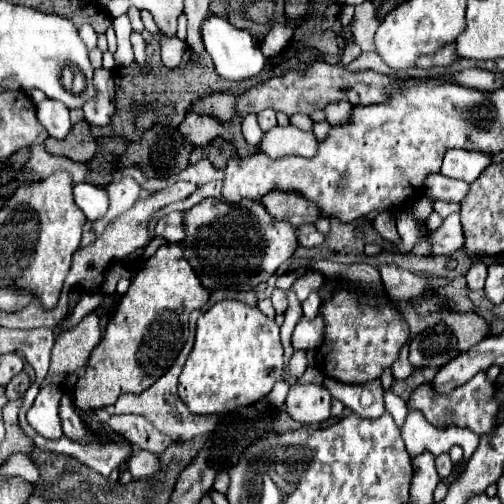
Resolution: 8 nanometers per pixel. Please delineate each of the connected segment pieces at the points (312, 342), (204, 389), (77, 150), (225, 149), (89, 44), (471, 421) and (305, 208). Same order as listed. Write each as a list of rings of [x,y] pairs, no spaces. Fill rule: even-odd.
[[[302,316],[300,320],[298,320],[298,324],[296,324],[296,328],[294,328],[294,332],[292,332],[292,348],[294,348],[294,344],[304,344],[304,348],[306,350],[314,350],[314,348],[318,348],[320,346],[320,338],[322,338],[322,328],[324,328],[324,322],[322,322],[322,318],[318,320],[318,316],[316,318],[306,318],[306,316]]]
[[[220,300],[196,322],[196,342],[184,364],[178,394],[196,414],[222,414],[262,400],[280,380],[284,368],[280,328],[256,306]]]
[[[78,122],[72,126],[70,134],[64,140],[48,138],[44,142],[44,148],[56,156],[66,156],[76,162],[88,162],[96,154],[98,144],[90,134],[88,122]]]
[[[216,138],[204,148],[194,148],[190,154],[190,164],[196,164],[200,158],[208,158],[214,168],[224,168],[230,158],[238,158],[238,156],[236,156],[236,148],[230,142]]]
[[[84,24],[84,26],[80,26],[80,36],[82,36],[82,40],[84,40],[84,44],[86,44],[86,48],[88,48],[88,50],[96,48],[98,34],[96,34],[96,30],[94,30],[90,24]]]
[[[484,370],[478,372],[472,380],[464,382],[462,386],[456,386],[456,390],[452,390],[448,394],[438,394],[434,390],[432,380],[426,380],[410,394],[408,408],[422,412],[426,416],[426,420],[430,420],[430,424],[434,424],[436,428],[460,426],[460,428],[470,428],[478,436],[482,436],[482,434],[490,436],[490,432],[496,430],[496,418],[498,418],[496,386],[492,384],[492,380],[488,380]]]
[[[270,192],[262,196],[260,202],[264,202],[264,208],[268,208],[268,214],[272,214],[276,220],[290,222],[294,228],[312,224],[316,218],[320,218],[320,210],[312,202],[292,192]]]

